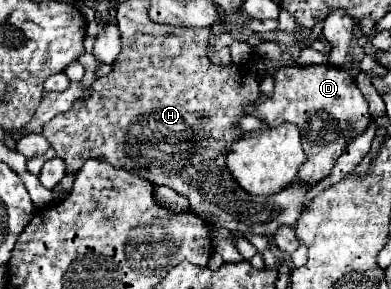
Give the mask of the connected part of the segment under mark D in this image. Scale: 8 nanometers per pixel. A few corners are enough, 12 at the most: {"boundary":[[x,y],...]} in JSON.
{"boundary":[[330,64],[286,66],[272,98],[246,112],[292,122],[308,156],[298,180],[322,180],[370,124],[356,80]]}

